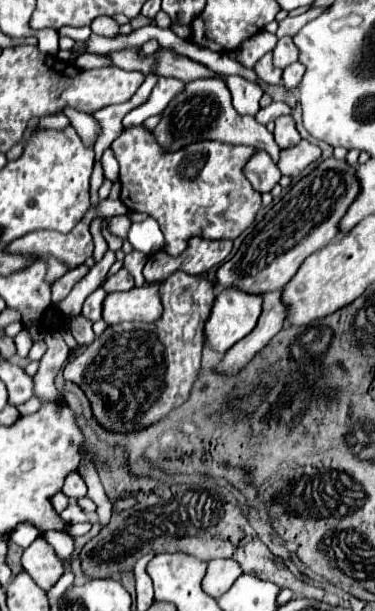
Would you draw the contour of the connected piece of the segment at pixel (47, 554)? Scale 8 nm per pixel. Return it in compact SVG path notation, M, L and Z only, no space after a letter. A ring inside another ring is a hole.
M36 538L30 544L30 548L22 556L22 564L26 572L32 576L32 580L38 582L38 586L46 592L56 584L56 580L64 572L62 562L58 560L56 552L42 538Z

